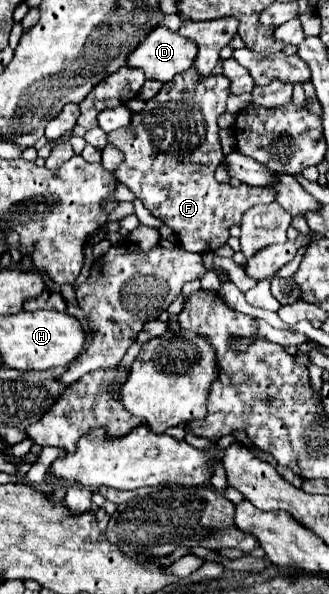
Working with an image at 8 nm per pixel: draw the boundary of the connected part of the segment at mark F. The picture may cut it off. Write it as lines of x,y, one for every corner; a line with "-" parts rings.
195,70
189,72
189,78
177,76
177,80
167,82
157,96
153,96
145,110
133,116
133,124
129,128
121,128
117,132
109,132
109,144
119,148
125,160
115,170
115,178
125,184
143,206
155,216
161,218
179,238
185,250
193,252
211,252
223,246
229,238
229,228
233,224
241,224
241,216
255,204
271,204
277,198
273,188
261,186
229,186
215,180
217,160
223,158
219,144
219,126
217,116
225,112
225,102
229,98
229,80
221,74
197,76

